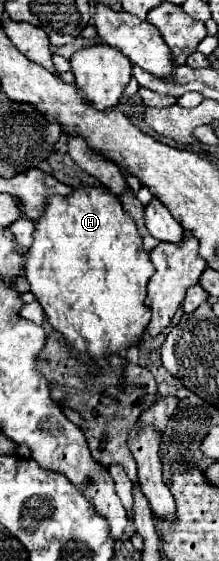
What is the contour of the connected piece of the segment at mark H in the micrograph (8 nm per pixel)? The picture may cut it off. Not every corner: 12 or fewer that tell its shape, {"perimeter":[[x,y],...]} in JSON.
{"perimeter":[[50,195],[24,277],[104,367],[144,335],[150,255],[120,199]]}

